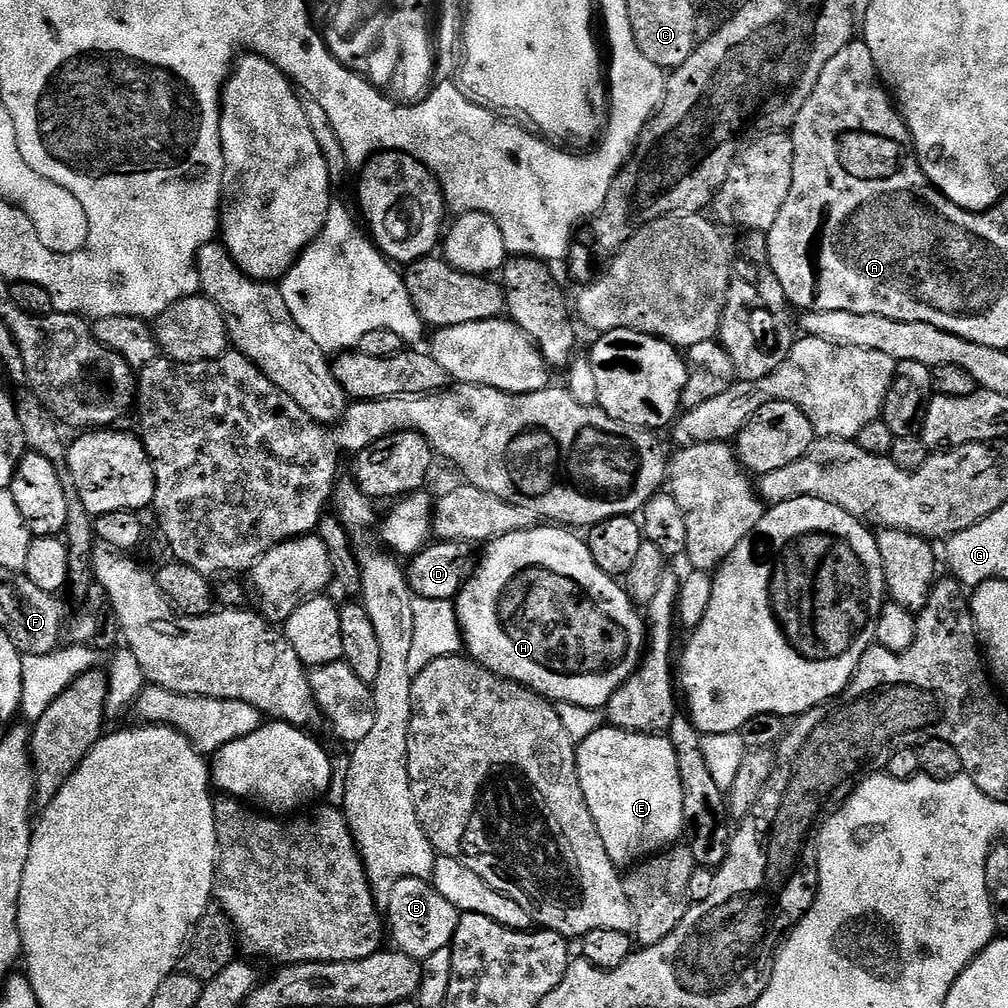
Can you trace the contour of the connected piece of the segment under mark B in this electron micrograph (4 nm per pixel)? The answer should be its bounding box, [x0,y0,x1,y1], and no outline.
[386,878,461,962]

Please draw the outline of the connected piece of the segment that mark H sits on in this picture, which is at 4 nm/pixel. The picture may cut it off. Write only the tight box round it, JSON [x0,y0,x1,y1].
[454,526,646,710]

